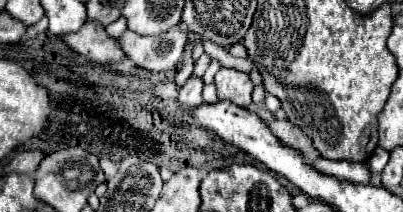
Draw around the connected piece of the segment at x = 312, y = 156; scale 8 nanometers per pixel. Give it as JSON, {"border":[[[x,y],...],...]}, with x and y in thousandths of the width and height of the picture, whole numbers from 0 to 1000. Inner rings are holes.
{"border":[[[675,566],[675,575],[660,575],[660,585],[665,585],[670,623],[675,623],[705,689],[739,708],[739,717],[749,726],[754,764],[769,774],[769,764],[789,755],[789,726],[779,717],[769,660],[759,660],[759,642],[749,632],[744,604],[730,604],[715,566]]]}

